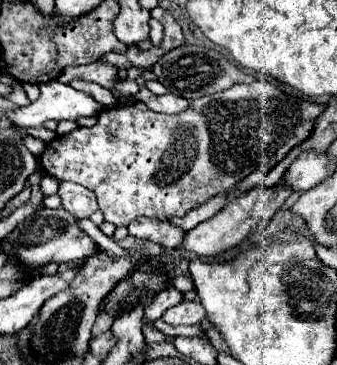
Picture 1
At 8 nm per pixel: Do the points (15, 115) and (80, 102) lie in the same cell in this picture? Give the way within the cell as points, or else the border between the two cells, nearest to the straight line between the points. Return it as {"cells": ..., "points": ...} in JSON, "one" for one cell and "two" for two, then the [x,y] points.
{"cells":"one","points":[[29,112]]}

